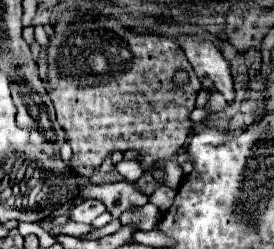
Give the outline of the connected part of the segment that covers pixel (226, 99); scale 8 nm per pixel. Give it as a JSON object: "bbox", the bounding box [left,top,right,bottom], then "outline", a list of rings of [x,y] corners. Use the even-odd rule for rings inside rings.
{"bbox":[177,36,235,112],"outline":[[[179,36],[177,44],[187,54],[195,74],[199,76],[205,90],[209,90],[209,112],[221,112],[235,100],[233,78],[229,72],[229,62],[211,42],[195,42],[193,38]]]}

